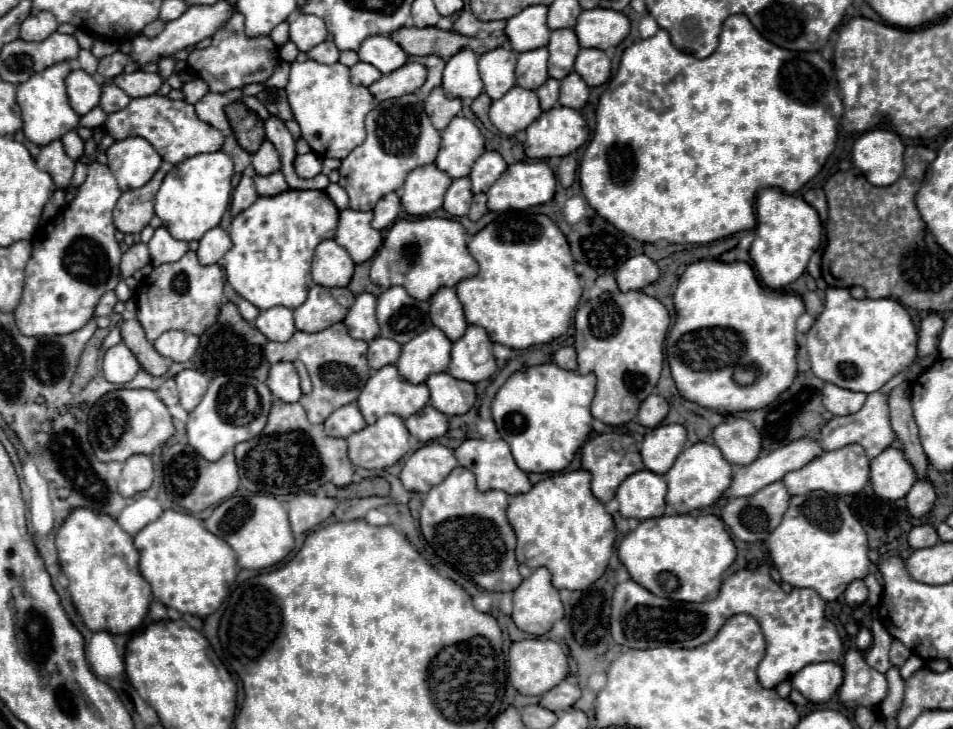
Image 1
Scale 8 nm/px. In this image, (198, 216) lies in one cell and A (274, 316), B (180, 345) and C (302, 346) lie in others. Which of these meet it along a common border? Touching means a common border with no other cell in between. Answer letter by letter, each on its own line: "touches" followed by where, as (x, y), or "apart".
A: apart
B: apart
C: apart

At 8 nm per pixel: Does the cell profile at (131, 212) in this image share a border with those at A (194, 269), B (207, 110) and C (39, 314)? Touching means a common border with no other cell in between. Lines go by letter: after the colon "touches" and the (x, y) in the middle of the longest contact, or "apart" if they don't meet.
A: apart
B: apart
C: touches (112, 212)

